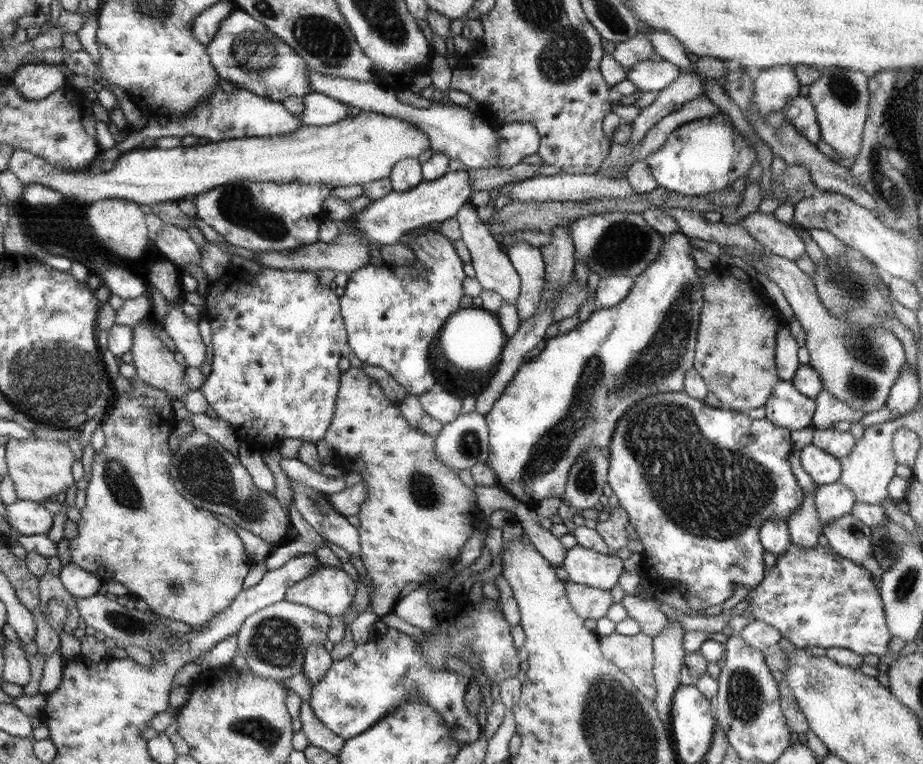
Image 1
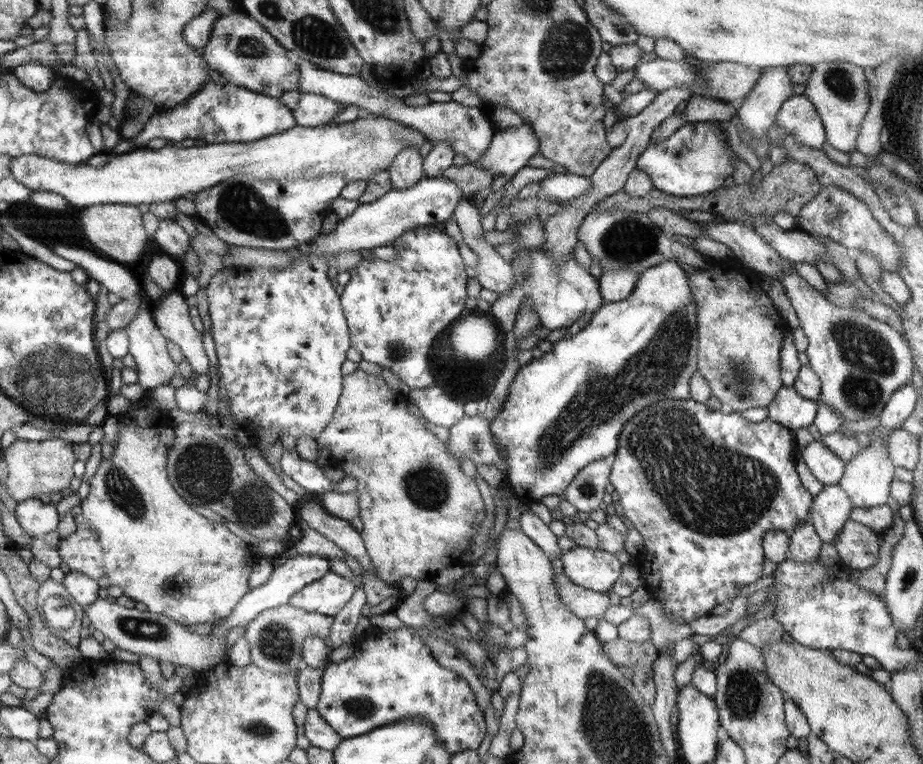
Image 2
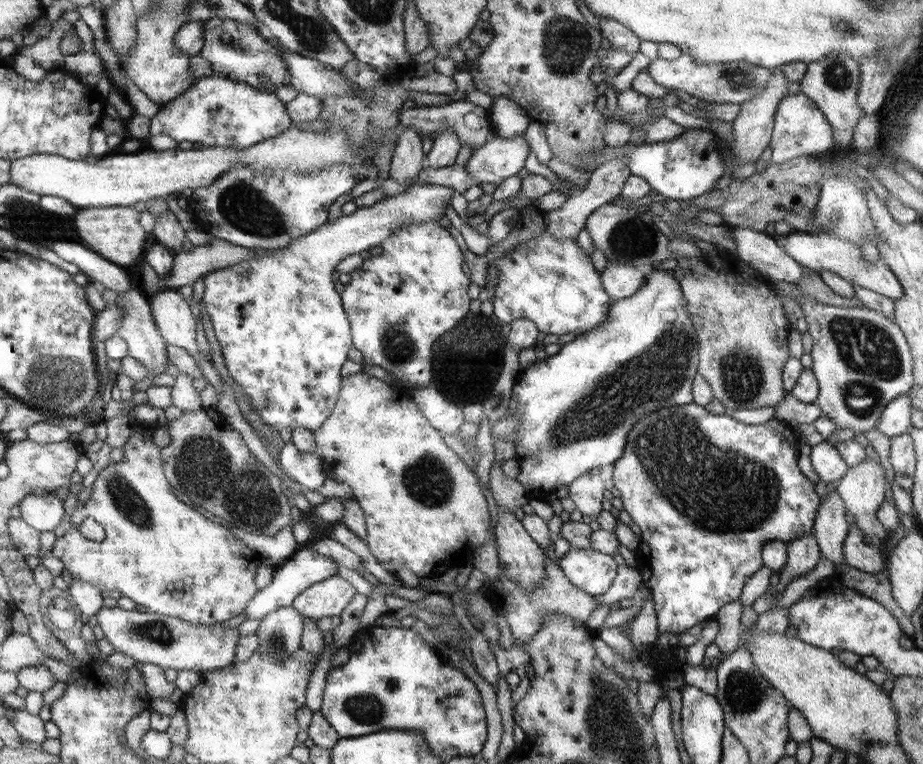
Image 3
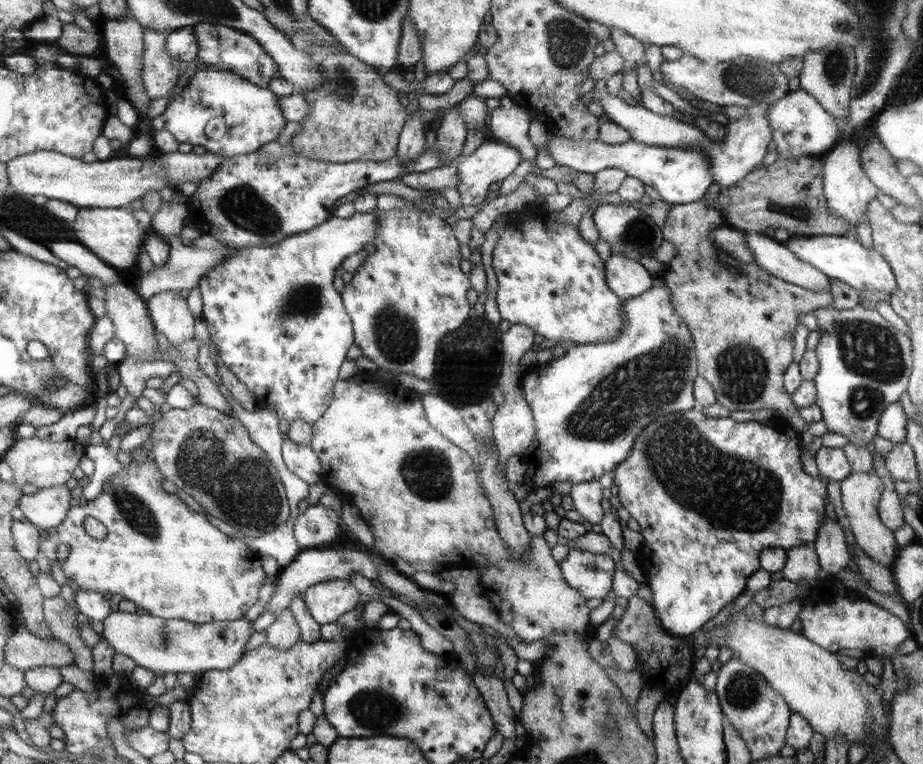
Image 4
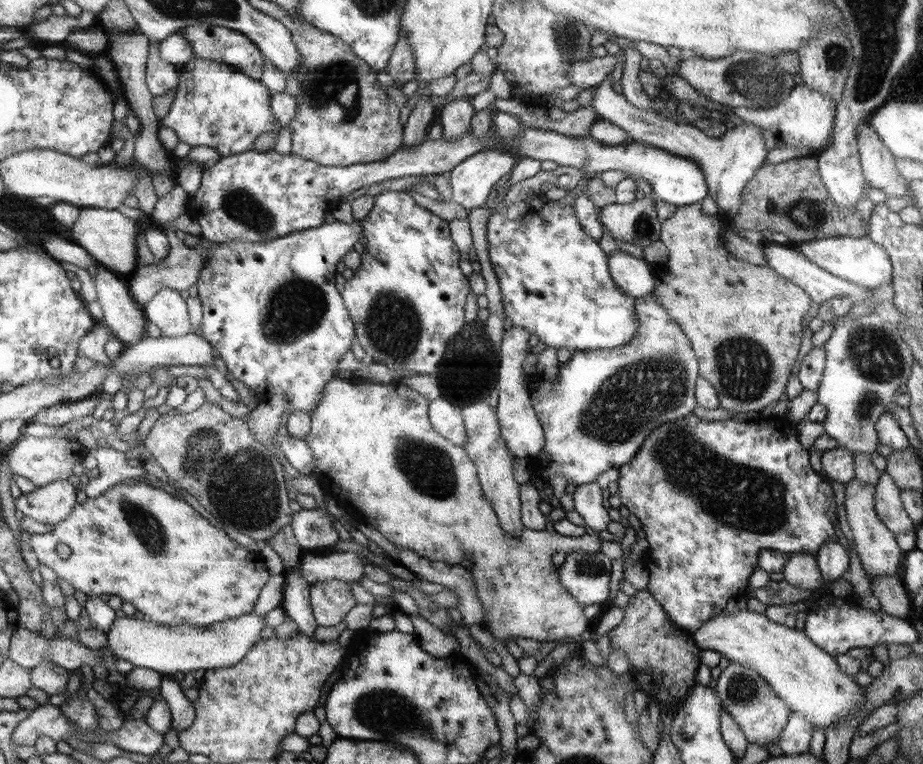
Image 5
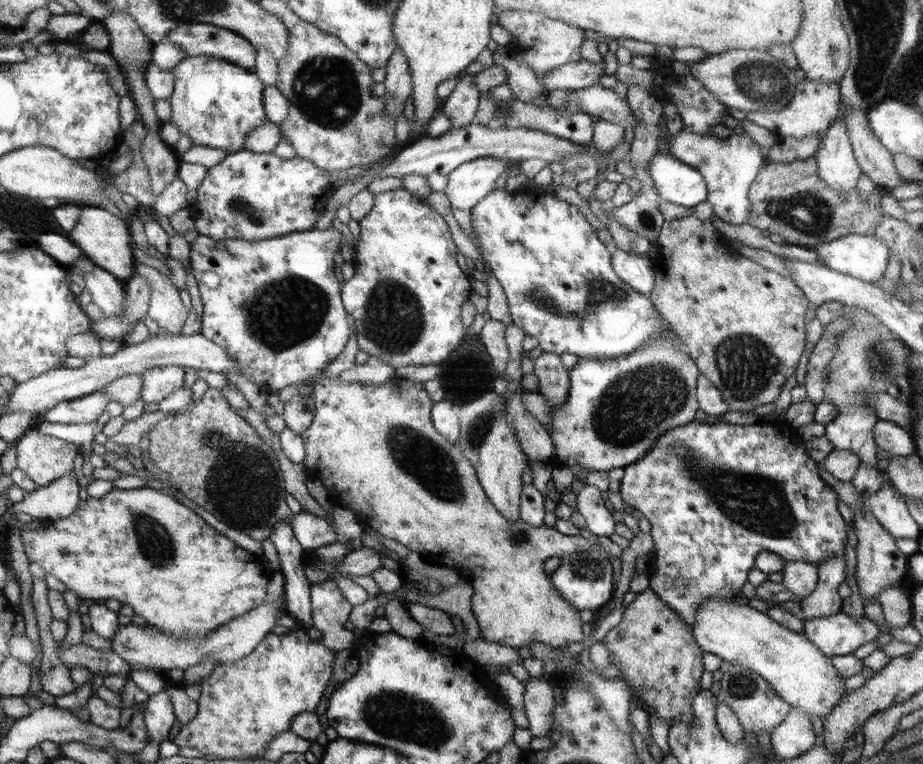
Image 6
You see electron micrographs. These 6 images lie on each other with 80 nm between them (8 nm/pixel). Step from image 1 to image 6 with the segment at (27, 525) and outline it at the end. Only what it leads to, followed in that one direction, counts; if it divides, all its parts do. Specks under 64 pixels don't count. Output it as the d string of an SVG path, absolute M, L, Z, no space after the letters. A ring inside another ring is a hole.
M73 470L48 486L38 487L34 492L25 492L21 502L13 503L12 514L24 512L49 523L68 518L81 501L78 496L80 485L75 473Z

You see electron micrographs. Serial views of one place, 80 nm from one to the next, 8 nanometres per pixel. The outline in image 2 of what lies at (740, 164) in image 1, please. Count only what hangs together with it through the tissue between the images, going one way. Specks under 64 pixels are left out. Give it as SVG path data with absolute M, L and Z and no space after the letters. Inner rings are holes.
M704 121L683 124L672 136L648 146L636 160L636 168L652 180L653 188L680 198L701 196L723 188L724 181L733 176L735 166L741 160L730 149L719 123Z

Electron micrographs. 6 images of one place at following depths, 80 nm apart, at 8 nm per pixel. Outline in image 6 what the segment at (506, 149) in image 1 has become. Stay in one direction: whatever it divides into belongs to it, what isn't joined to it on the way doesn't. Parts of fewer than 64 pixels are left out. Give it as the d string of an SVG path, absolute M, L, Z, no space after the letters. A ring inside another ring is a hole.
M478 158L462 166L458 166L456 170L448 175L448 185L444 190L451 207L464 211L472 211L475 209L480 200L495 190L496 180L500 178L504 169L507 168L507 163L510 162L500 158Z

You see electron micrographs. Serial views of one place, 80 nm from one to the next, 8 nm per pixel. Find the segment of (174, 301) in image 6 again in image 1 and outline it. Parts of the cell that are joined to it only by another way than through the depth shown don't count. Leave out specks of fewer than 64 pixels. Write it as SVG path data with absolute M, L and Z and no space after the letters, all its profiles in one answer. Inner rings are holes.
M182 302L172 303L170 311L161 320L161 326L175 342L176 351L184 356L186 366L201 367L208 356L208 350L200 338L198 326L186 318Z

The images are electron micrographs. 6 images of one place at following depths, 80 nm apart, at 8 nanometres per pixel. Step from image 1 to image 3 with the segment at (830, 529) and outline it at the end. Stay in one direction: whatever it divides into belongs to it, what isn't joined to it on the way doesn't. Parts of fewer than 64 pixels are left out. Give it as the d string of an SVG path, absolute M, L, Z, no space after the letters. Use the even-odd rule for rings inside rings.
M850 525L848 534L843 542L844 563L852 568L876 574L882 570L884 561L876 545L865 542L865 536L856 525Z

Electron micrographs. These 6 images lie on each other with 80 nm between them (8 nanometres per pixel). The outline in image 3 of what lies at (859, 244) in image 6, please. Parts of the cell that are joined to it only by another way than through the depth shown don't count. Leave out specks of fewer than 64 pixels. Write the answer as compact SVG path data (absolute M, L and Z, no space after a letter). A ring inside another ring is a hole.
M793 231L788 236L776 236L772 235L776 244L780 248L784 249L784 252L791 256L796 262L799 262L802 266L806 266L814 271L819 271L821 268L830 270L842 276L850 284L855 282L856 284L863 286L864 288L881 294L885 297L892 299L892 301L900 301L900 298L904 297L904 290L898 277L889 269L882 260L878 260L877 263L868 263L862 257L860 246L852 245L848 241L844 241L840 238L834 238L831 235L820 233L818 235L812 235L804 232Z

